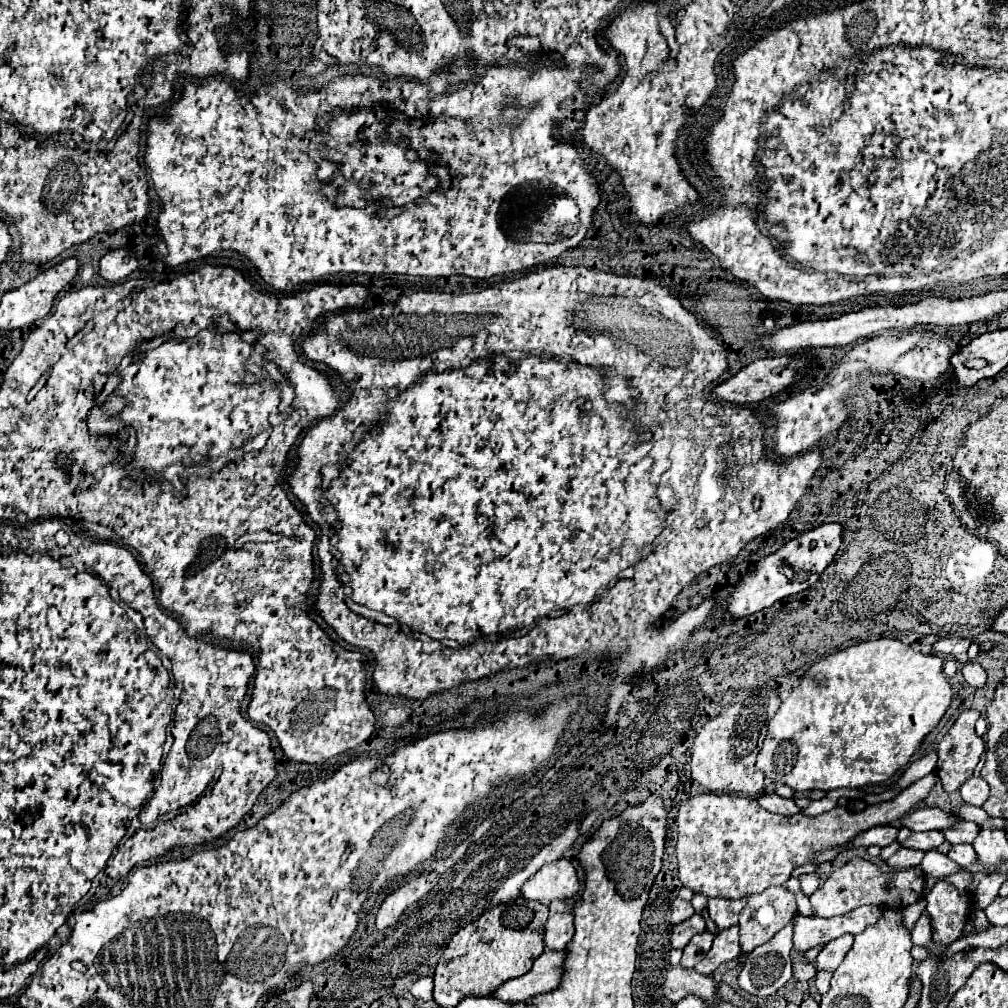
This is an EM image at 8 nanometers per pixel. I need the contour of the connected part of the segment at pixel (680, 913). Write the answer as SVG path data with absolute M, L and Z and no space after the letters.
M678 896L672 898L670 908L672 908L672 916L670 916L670 922L672 922L672 924L678 924L678 922L682 922L684 918L690 918L690 916L694 914L692 904L686 902L686 900L682 900L682 898L678 898Z

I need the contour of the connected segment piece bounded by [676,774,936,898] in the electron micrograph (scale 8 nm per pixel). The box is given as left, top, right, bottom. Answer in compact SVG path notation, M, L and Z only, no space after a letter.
M928 774L916 784L902 790L894 800L872 804L854 814L836 806L820 816L782 816L758 806L754 798L732 794L702 794L680 804L676 857L680 882L706 898L744 898L760 894L770 886L784 884L796 866L808 864L816 850L844 846L854 836L880 824L900 820L910 812L936 782L936 774Z

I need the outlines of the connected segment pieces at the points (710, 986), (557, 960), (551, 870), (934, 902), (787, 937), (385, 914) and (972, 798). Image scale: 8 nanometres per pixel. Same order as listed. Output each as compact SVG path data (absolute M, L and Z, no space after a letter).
M670 966L660 984L660 992L672 1002L678 1002L688 994L708 1000L716 996L716 986L712 976L702 976L696 970L684 970L684 966Z
M544 950L542 956L534 962L532 970L524 976L512 978L510 982L504 982L498 986L490 996L500 998L502 1002L528 1002L532 996L550 992L558 988L562 978L562 966L564 966L566 952L556 950Z
M556 860L548 866L542 866L534 878L524 882L520 894L526 900L540 900L550 904L550 900L572 898L580 890L576 870L568 860Z
M938 882L926 900L932 926L932 942L950 946L962 936L966 922L972 918L974 900L970 896L962 896L950 882Z
M792 924L784 926L770 942L758 946L746 956L738 974L738 986L754 996L770 996L792 976Z
M412 878L408 880L406 884L394 888L386 898L384 902L380 904L378 908L378 914L376 914L376 928L382 930L382 928L388 928L392 924L398 922L398 918L402 916L402 912L414 904L416 900L420 900L426 892L430 890L430 884L426 878Z
M972 776L972 778L968 778L968 782L964 782L964 786L960 786L960 794L966 804L982 806L988 798L988 784L982 778Z

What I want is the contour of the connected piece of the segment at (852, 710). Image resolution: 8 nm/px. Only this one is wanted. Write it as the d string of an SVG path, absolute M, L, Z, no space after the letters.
M888 638L868 640L868 642L840 650L840 652L816 662L810 670L806 670L806 674L800 680L800 686L790 692L790 696L782 702L780 710L768 722L768 734L766 734L762 750L756 756L756 768L762 770L774 782L786 784L796 792L810 792L814 788L820 788L824 792L834 790L834 788L862 788L862 786L874 786L874 784L882 784L882 782L890 780L902 766L906 766L910 762L910 758L918 752L924 738L938 726L938 722L944 718L946 710L950 708L952 686L948 684L948 680L942 672L942 666L944 666L944 660L940 656L936 656L936 654L926 656L922 652L914 652L910 646L902 644L900 640L888 640Z

